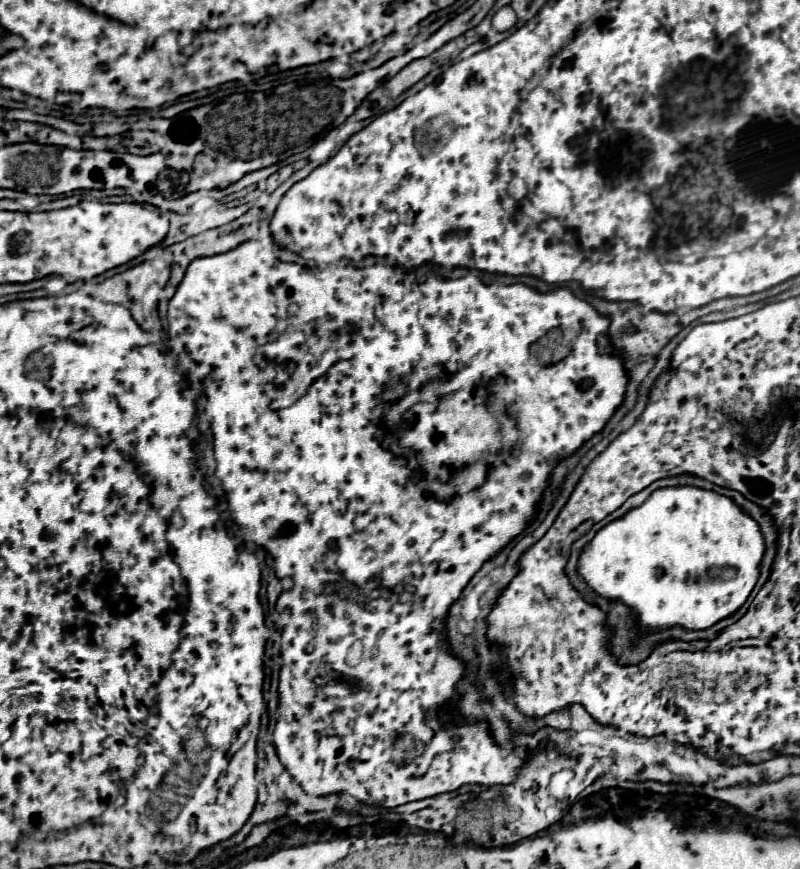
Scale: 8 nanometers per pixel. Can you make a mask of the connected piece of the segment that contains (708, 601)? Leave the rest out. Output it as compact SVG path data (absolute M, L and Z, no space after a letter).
M690 485L662 487L652 491L640 507L630 509L596 531L578 557L578 573L600 597L626 605L636 615L638 631L664 631L672 627L702 631L734 615L746 603L760 577L764 551L766 541L760 525L734 499Z

